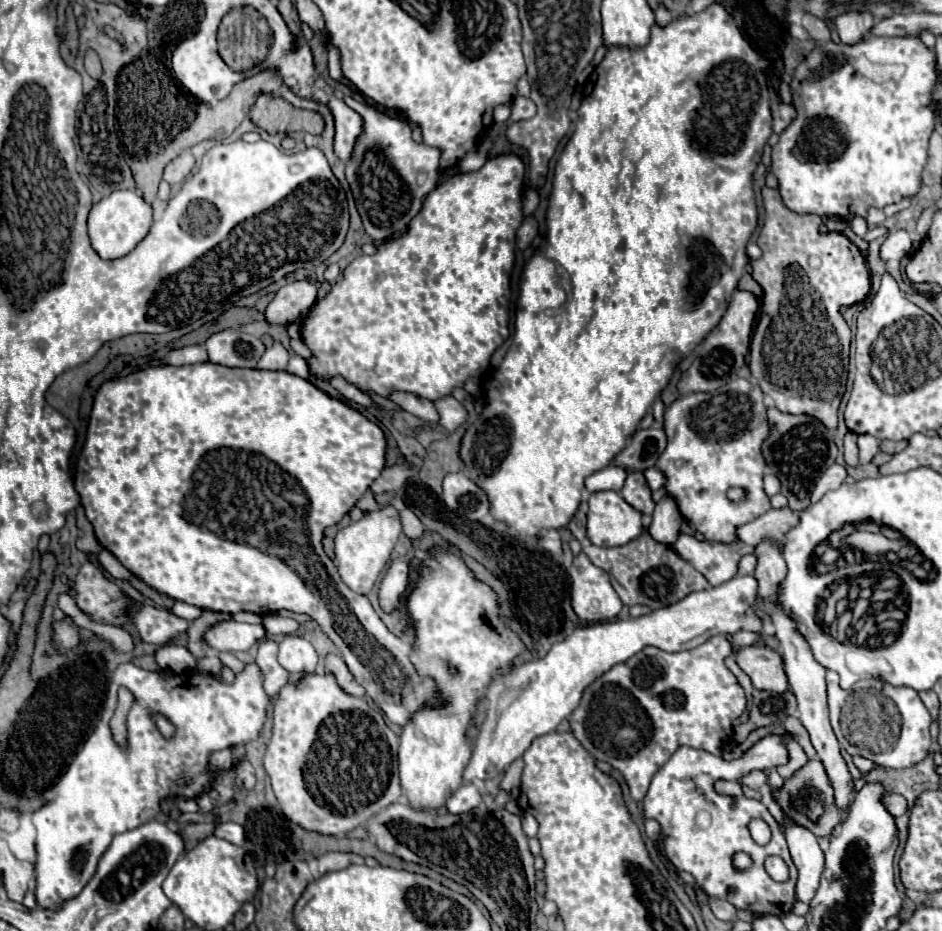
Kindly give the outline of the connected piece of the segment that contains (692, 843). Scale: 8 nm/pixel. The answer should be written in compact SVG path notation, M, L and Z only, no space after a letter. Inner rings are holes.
M777 735L765 737L747 753L743 753L741 759L735 759L735 761L723 761L721 757L715 757L707 751L679 747L671 755L671 759L655 773L651 787L643 799L643 813L647 819L655 819L661 825L661 833L665 837L663 849L669 861L679 871L691 873L707 895L727 899L737 909L783 915L791 911L791 905L795 901L793 889L795 889L795 877L797 877L793 861L787 851L785 835L781 833L773 815L767 811L767 807L761 801L749 799L749 797L725 797L715 793L711 785L717 779L739 779L741 775L757 769L757 763L759 763L759 769L769 769L769 767L787 763L787 751L785 751L783 739ZM699 811L707 811L711 815L707 829L699 829L695 825ZM753 817L763 819L771 827L773 837L767 845L757 845L751 839L747 831L747 823ZM735 851L745 851L753 857L755 863L749 871L733 871L731 857ZM769 855L777 855L787 863L789 879L785 883L777 883L765 873L763 861Z

